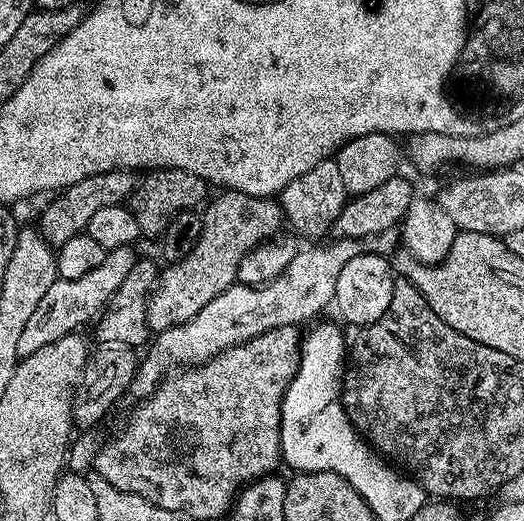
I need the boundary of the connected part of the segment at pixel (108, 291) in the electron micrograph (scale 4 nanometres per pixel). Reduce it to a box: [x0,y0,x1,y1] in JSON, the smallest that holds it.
[17,246,137,359]

